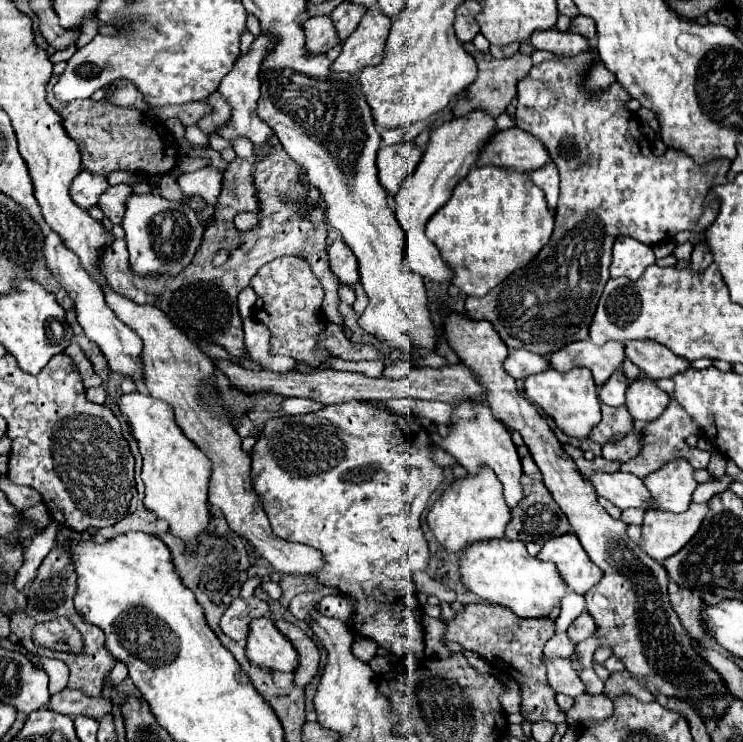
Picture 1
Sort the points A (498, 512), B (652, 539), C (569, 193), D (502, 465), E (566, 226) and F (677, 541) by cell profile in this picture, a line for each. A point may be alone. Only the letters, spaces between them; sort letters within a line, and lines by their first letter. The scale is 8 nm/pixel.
A
B F
C E
D

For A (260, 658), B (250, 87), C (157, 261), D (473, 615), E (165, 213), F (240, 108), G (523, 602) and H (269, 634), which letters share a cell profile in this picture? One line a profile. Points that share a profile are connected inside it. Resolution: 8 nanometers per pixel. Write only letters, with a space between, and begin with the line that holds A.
A H
B F
C E
D
G

